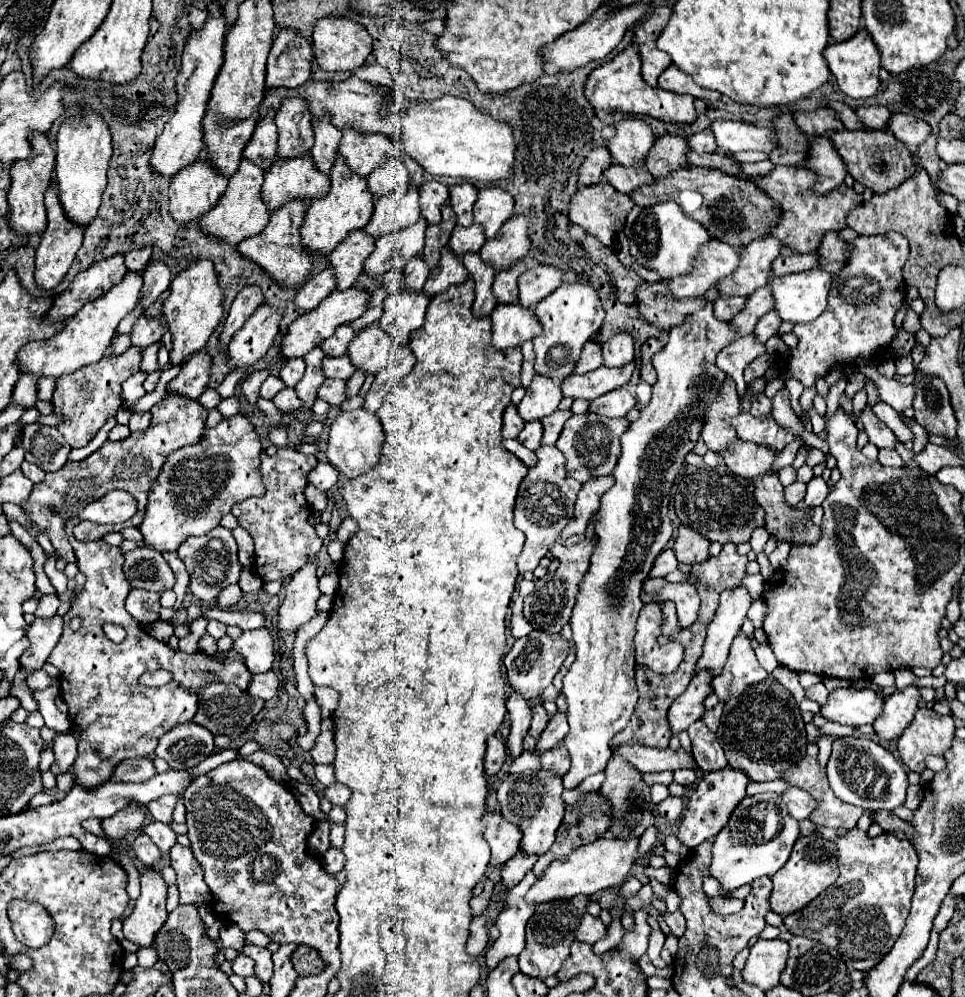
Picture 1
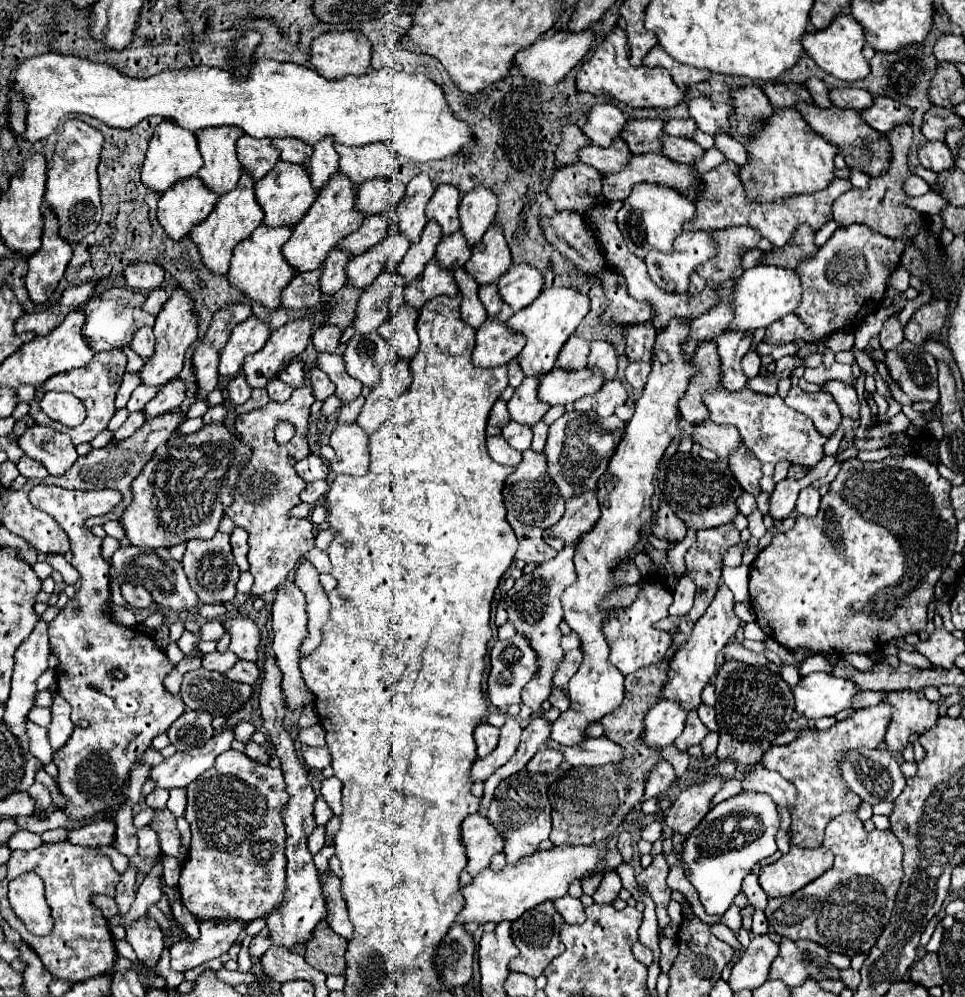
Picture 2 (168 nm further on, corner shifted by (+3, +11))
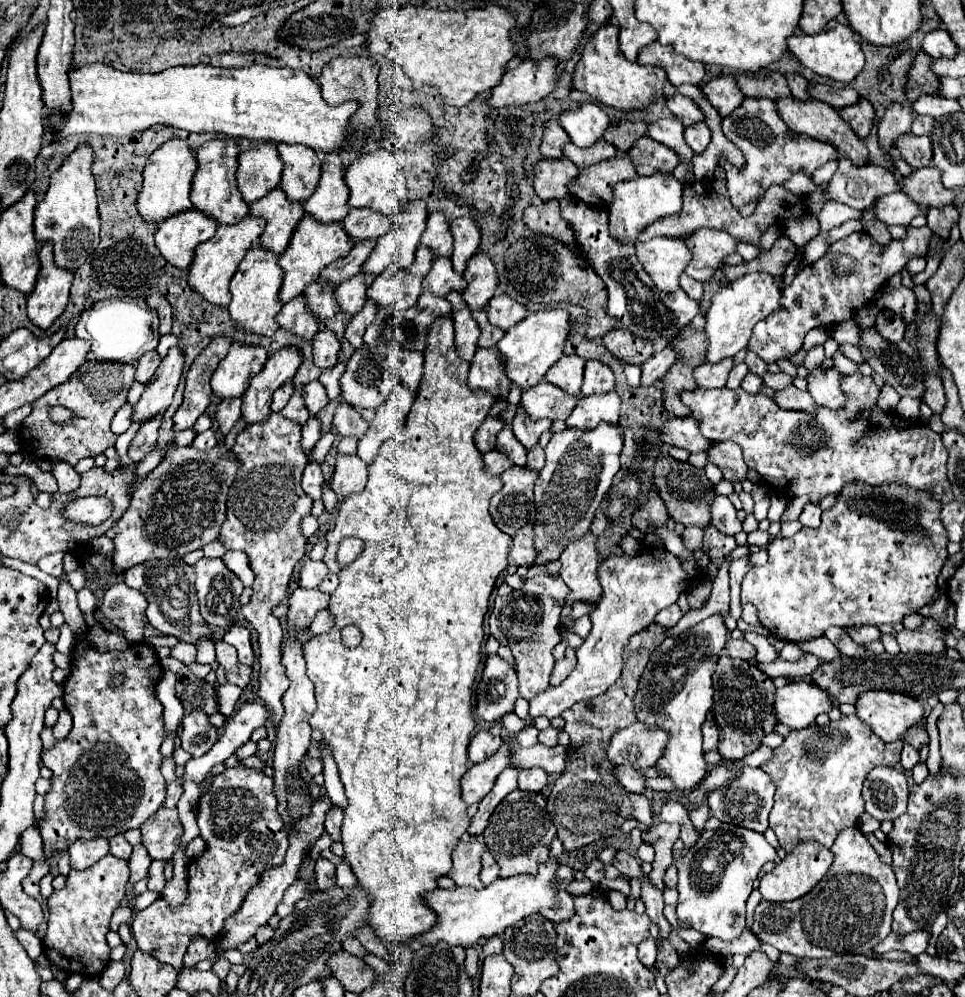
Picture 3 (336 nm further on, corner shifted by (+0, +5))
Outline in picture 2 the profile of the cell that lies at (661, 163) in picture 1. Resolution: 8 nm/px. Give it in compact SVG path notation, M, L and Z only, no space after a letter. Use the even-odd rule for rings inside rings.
M632 119L622 129L622 139L628 143L632 153L648 153L658 151L664 137L664 121L662 119Z

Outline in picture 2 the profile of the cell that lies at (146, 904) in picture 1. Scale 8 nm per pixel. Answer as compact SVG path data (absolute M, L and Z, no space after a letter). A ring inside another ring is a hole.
M144 913L132 925L126 927L126 941L132 945L138 959L146 965L156 965L164 949L160 925L148 913Z

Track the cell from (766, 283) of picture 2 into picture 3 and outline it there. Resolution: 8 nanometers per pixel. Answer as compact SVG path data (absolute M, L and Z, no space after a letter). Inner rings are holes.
M749 273L737 281L727 283L721 287L719 293L713 295L711 307L705 313L705 333L709 339L705 361L707 363L719 363L727 357L733 357L741 349L747 347L751 331L759 319L765 319L773 311L781 309L781 289L773 283L773 277L767 273Z

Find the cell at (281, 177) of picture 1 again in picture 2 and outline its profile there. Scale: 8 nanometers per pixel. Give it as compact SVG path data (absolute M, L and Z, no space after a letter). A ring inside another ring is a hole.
M282 159L276 163L276 167L270 173L266 173L262 179L256 181L254 191L256 191L256 201L260 203L260 207L264 209L264 215L266 215L264 223L270 227L296 225L300 221L300 217L306 213L306 209L316 199L316 191L312 189L306 167L304 165L288 165Z

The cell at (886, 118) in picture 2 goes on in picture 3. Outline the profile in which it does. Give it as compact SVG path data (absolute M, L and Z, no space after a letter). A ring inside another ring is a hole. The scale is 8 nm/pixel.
M861 99L859 103L853 103L853 107L841 107L837 111L849 123L849 127L855 131L855 135L859 135L859 137L869 135L869 129L875 121L873 105L869 101Z

